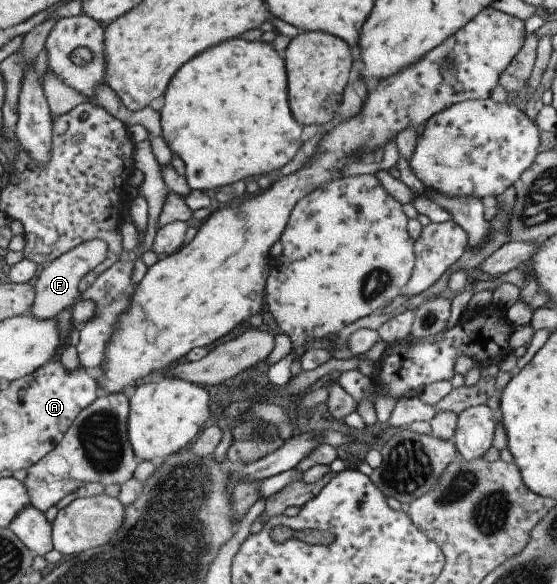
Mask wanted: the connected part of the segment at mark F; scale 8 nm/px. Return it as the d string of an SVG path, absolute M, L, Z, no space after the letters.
M95 239L90 243L80 244L71 252L67 252L66 255L59 256L59 259L45 265L34 284L38 295L31 314L41 318L41 320L47 320L57 318L67 308L73 309L82 298L83 292L80 283L91 270L97 268L107 258L107 252L109 252L109 244L101 239Z

